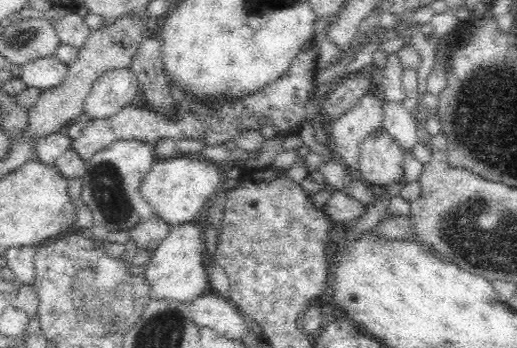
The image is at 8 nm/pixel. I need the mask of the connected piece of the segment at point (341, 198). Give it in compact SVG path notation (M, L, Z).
M337 191L323 207L334 225L351 225L367 213L367 205L346 191Z

